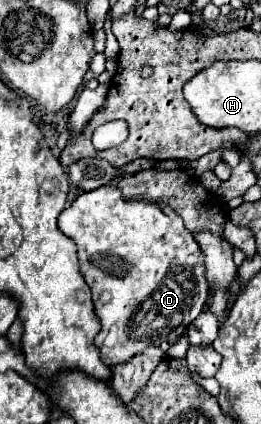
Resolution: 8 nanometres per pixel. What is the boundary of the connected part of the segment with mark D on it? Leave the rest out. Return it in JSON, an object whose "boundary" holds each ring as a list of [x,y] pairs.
{"boundary":[[[104,185],[100,189],[82,193],[68,209],[64,209],[58,217],[58,227],[78,245],[80,271],[92,289],[94,309],[102,323],[102,331],[94,343],[100,347],[104,363],[114,367],[116,363],[128,361],[148,345],[160,345],[162,341],[168,341],[170,333],[182,331],[180,327],[192,323],[192,319],[202,311],[206,293],[200,247],[172,209],[168,213],[156,203],[124,199],[118,187]]]}

